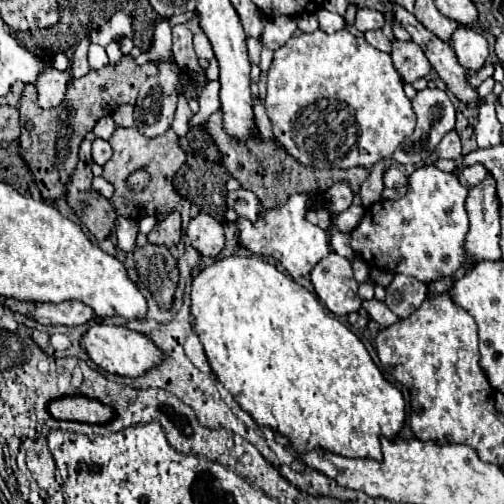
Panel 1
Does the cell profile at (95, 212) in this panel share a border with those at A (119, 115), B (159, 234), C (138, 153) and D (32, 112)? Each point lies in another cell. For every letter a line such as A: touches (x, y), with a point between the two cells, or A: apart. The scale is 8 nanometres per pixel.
A: apart
B: apart
C: touches (112, 205)
D: touches (74, 169)

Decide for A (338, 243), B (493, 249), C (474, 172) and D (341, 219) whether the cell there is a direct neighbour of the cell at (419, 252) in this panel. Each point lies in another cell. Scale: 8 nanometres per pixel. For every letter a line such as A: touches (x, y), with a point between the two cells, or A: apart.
A: touches (351, 246)
B: touches (463, 242)
C: touches (460, 183)
D: touches (359, 222)

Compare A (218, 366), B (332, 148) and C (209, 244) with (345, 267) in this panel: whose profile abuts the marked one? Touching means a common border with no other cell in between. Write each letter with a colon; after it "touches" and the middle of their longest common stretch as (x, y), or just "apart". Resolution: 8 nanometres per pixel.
A: touches (321, 302)
B: apart
C: apart

